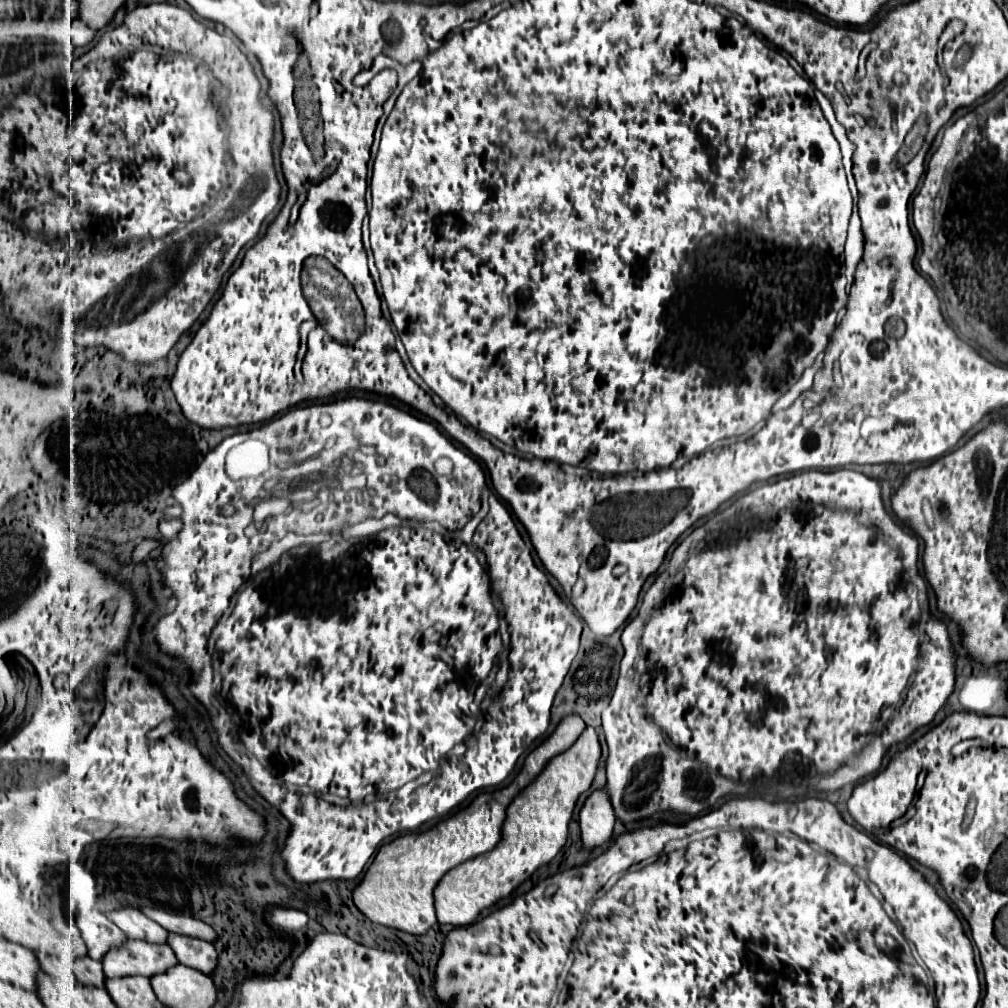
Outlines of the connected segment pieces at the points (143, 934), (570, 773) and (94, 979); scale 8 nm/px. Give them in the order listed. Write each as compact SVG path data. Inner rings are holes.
M121 908L109 914L109 918L129 936L131 940L145 940L149 944L167 944L169 932L155 924L151 918L147 918L137 908Z
M587 726L567 752L561 752L549 760L533 784L521 790L519 796L509 804L499 844L491 852L475 856L473 860L467 860L461 866L449 870L435 886L433 898L439 924L473 924L485 908L493 906L501 898L507 898L537 868L549 864L557 856L557 852L567 842L567 826L575 802L579 794L585 792L593 782L599 756L601 748L597 734L591 726Z
M85 956L81 960L75 960L73 972L75 972L77 980L85 986L93 986L93 988L103 988L105 986L105 974L103 974L101 962L91 960L89 956Z

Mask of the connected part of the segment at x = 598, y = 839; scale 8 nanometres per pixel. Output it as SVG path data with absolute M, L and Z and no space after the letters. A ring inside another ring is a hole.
M599 788L589 794L579 812L579 824L585 848L595 848L609 842L615 824L615 812L607 788Z

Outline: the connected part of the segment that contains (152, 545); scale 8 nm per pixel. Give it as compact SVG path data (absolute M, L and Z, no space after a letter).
M144 539L141 543L139 543L132 554L132 558L134 562L140 563L147 559L149 553L159 546L160 541L154 539Z

